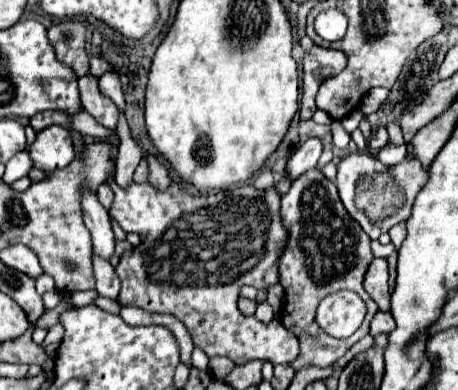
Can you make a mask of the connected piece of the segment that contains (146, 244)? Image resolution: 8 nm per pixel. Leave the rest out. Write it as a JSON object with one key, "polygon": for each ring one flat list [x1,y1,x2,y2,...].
{"polygon":[[109,177,106,182,115,192,109,214,125,232,137,232,141,236,141,246,125,252,115,268,121,278,121,306,139,306,149,312,169,312,177,316,191,332,193,344,203,348,207,356,227,356,235,364,245,364,249,360,271,360,273,364,283,364,297,358,299,340,293,333,277,320,263,324,255,316,243,316,237,308,241,286,249,284,267,290,269,286,279,284,279,258,287,244,287,230,281,224,281,196,275,188,257,190,253,184,241,184,233,190,195,196,177,182,171,182,163,192,153,188,149,182,131,184,127,188,119,187,114,177]]}

